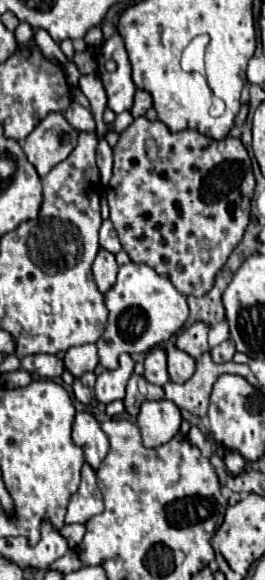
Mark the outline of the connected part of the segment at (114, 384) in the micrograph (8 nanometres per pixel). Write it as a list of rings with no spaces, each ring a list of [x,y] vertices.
[[[122,354],[120,366],[116,370],[104,370],[96,378],[96,386],[94,386],[96,400],[104,402],[104,404],[110,404],[114,400],[122,400],[124,390],[126,390],[126,382],[132,372],[134,372],[134,360],[128,354]]]

